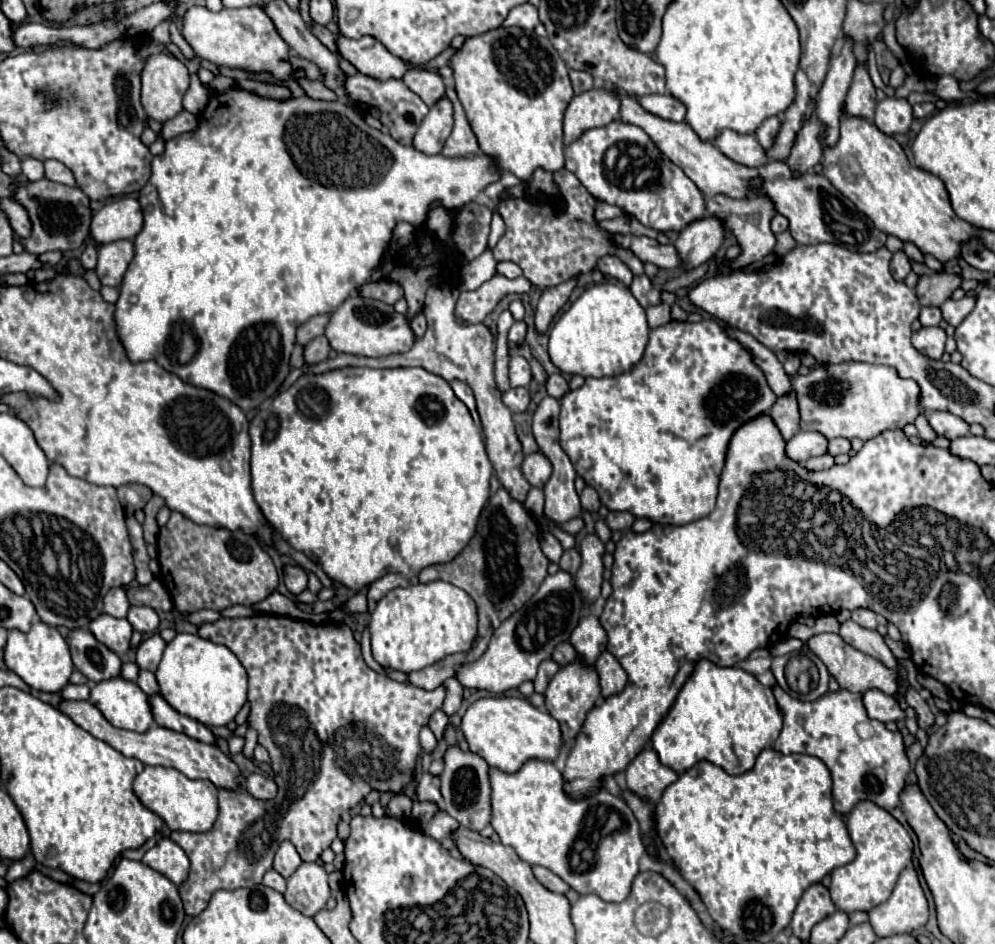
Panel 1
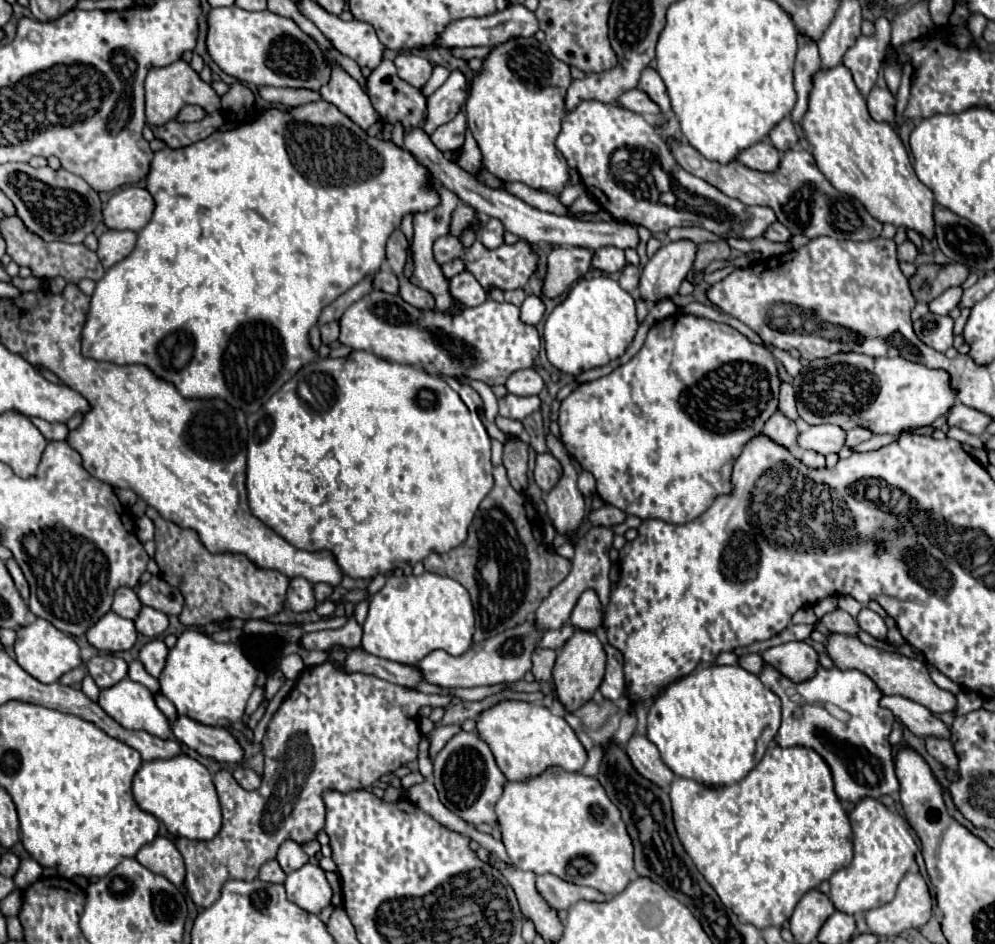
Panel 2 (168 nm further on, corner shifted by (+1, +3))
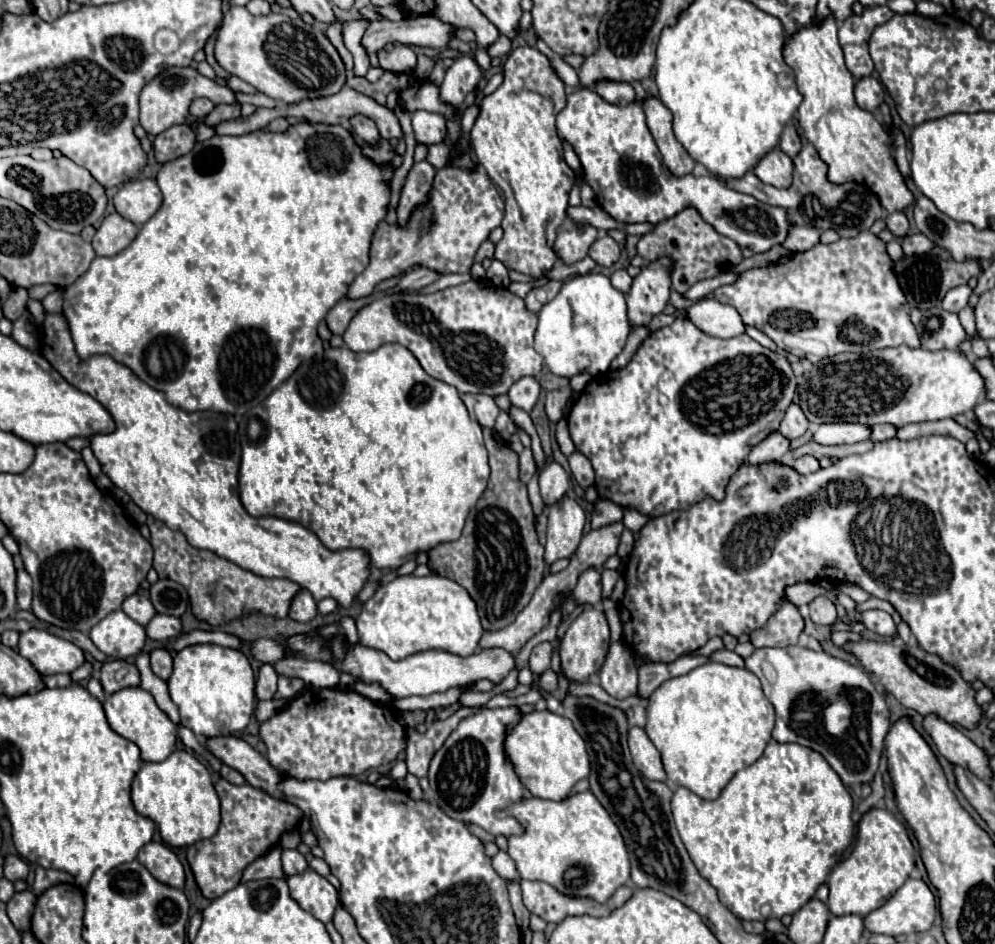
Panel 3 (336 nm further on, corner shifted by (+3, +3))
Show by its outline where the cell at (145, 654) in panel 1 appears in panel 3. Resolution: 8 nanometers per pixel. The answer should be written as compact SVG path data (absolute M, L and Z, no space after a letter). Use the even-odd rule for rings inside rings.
M155 648L151 650L151 668L155 672L155 676L159 676L161 680L167 680L171 676L171 668L173 668L173 660L169 656L169 652L165 648Z

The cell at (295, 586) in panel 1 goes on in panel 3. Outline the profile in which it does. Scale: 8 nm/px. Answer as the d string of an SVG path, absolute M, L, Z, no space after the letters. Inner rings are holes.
M301 588L299 594L291 602L289 618L299 620L299 622L309 622L315 614L317 614L317 602L315 602L315 598L311 596L311 592Z

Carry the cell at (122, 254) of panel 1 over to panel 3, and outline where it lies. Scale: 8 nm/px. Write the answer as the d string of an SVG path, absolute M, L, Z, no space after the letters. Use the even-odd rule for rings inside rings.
M109 214L103 218L99 230L93 236L93 248L99 256L115 256L119 252L123 252L123 248L127 248L127 244L131 244L137 236L139 228L121 218L119 214Z

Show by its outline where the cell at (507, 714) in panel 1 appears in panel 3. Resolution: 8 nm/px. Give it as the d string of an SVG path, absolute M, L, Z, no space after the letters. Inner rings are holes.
M533 710L523 714L521 720L507 730L505 756L513 764L515 774L523 786L537 798L563 800L575 782L589 776L591 762L583 738L573 728L571 720L549 710Z

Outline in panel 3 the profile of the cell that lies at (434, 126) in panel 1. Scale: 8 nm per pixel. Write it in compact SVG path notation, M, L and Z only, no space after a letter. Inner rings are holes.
M459 56L459 60L455 60L453 66L445 74L445 80L439 88L439 98L445 104L459 108L463 104L465 96L481 80L481 76L483 74L481 74L473 56Z

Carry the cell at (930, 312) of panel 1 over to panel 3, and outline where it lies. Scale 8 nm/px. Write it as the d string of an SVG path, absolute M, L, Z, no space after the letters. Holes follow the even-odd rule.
M957 286L957 288L951 288L951 290L945 294L943 302L941 302L943 310L947 310L947 312L959 312L961 308L967 306L967 300L969 300L971 292L973 292L973 290L971 290L969 286Z

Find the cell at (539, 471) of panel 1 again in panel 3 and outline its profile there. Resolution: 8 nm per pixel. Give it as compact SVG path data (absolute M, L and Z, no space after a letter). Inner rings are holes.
M549 462L539 472L539 488L541 488L543 502L547 506L559 502L563 498L563 494L569 490L569 476L563 470L563 466L557 462Z

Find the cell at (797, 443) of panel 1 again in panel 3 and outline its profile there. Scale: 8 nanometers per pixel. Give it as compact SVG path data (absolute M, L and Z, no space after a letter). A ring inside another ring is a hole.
M821 424L813 432L813 442L823 446L835 446L835 444L855 444L861 440L869 440L869 428L863 424Z

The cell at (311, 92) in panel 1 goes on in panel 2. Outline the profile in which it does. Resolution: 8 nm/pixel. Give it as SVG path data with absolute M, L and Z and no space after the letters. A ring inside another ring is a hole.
M259 86L257 94L271 104L283 104L287 108L297 108L297 106L315 102L319 98L319 92L305 92L305 90L293 90L293 88L271 88L271 86Z

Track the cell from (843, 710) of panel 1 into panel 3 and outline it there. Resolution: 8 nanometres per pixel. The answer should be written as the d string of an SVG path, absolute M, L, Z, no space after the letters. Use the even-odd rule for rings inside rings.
M801 646L787 648L759 648L753 656L745 658L745 668L751 670L763 684L765 696L771 700L777 712L773 738L777 742L795 742L807 746L829 762L839 774L845 786L869 784L879 770L879 758L883 752L883 740L891 728L889 710L885 698L875 688L873 680L855 664L833 658L827 652L813 652Z

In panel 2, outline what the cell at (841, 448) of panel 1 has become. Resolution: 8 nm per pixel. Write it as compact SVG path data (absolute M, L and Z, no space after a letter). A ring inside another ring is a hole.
M853 428L847 432L847 446L857 446L859 442L865 442L871 436L873 436L873 432L867 428Z

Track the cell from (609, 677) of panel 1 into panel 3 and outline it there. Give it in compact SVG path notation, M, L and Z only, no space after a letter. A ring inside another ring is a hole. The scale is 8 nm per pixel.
M613 642L599 672L601 686L617 700L625 700L637 692L637 666L633 652L625 642Z

